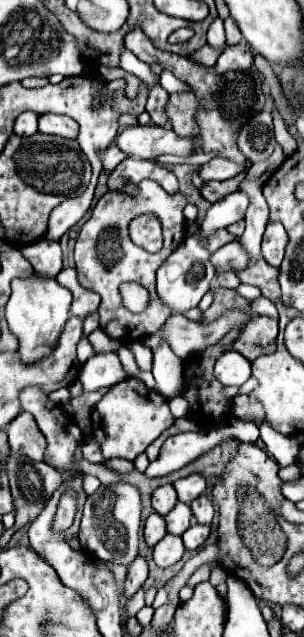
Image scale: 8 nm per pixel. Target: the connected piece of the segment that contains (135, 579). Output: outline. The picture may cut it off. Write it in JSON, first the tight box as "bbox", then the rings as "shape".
{"bbox":[125,554,147,598],"shape":[[[139,554],[139,556],[133,560],[133,564],[129,566],[129,570],[127,570],[125,596],[131,598],[131,596],[143,586],[145,580],[147,580],[147,560],[145,560],[145,556]]]}

